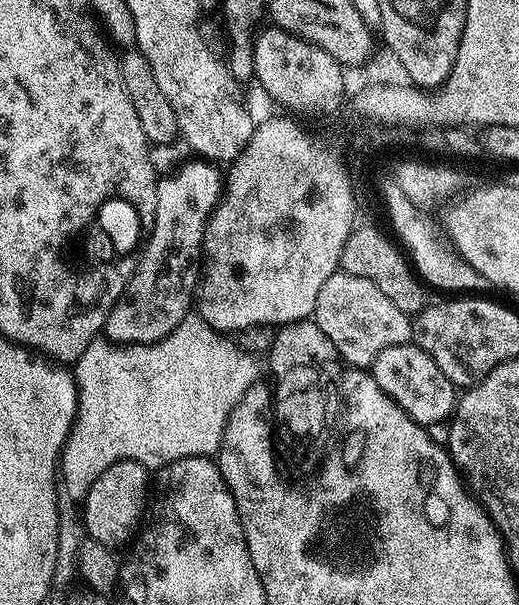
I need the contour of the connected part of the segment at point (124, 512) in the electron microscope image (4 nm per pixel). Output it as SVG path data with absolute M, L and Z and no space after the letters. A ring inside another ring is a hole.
M136 461L113 463L113 467L97 475L97 483L89 487L86 497L81 502L81 520L86 536L90 540L100 541L112 547L120 547L119 545L123 544L126 546L132 540L136 530L140 528L141 518L144 516L148 501L148 466Z

